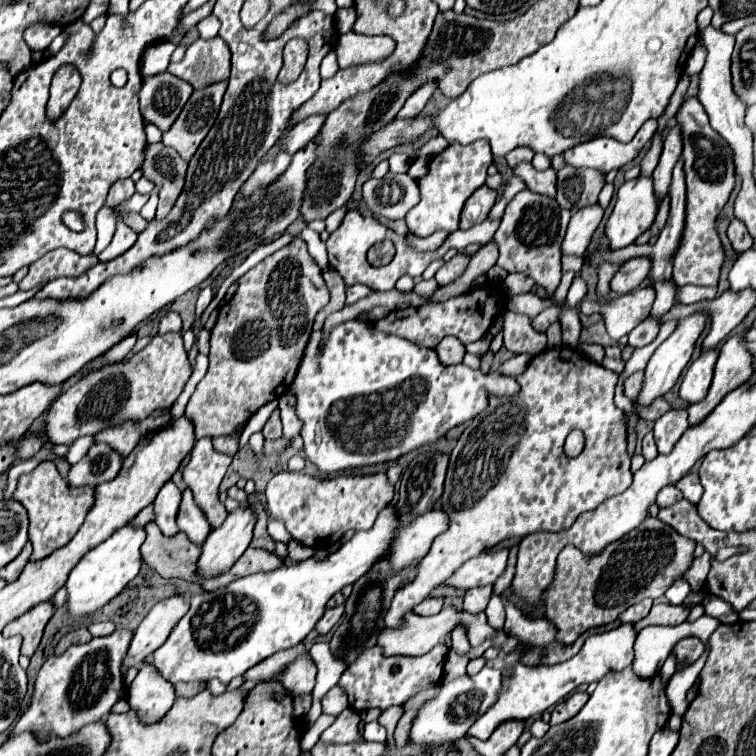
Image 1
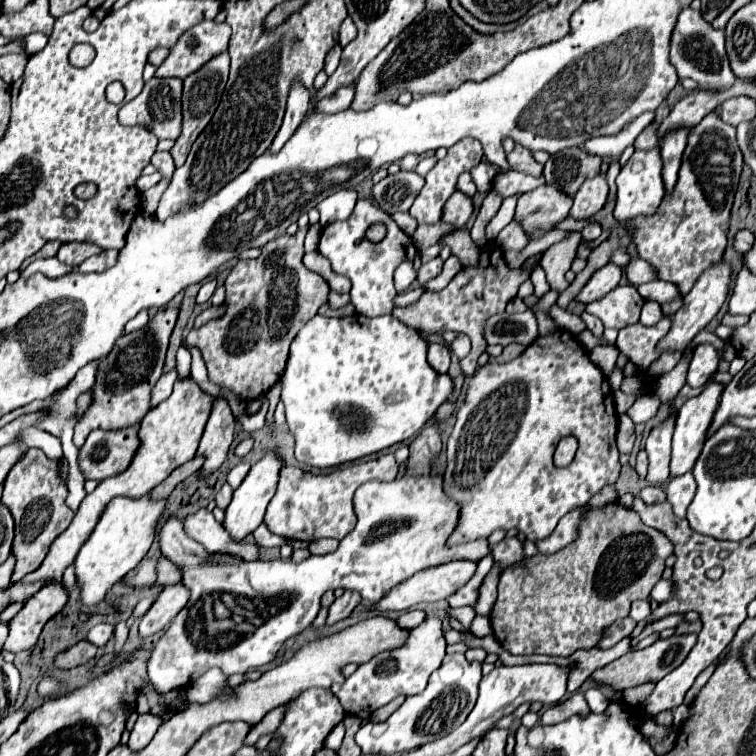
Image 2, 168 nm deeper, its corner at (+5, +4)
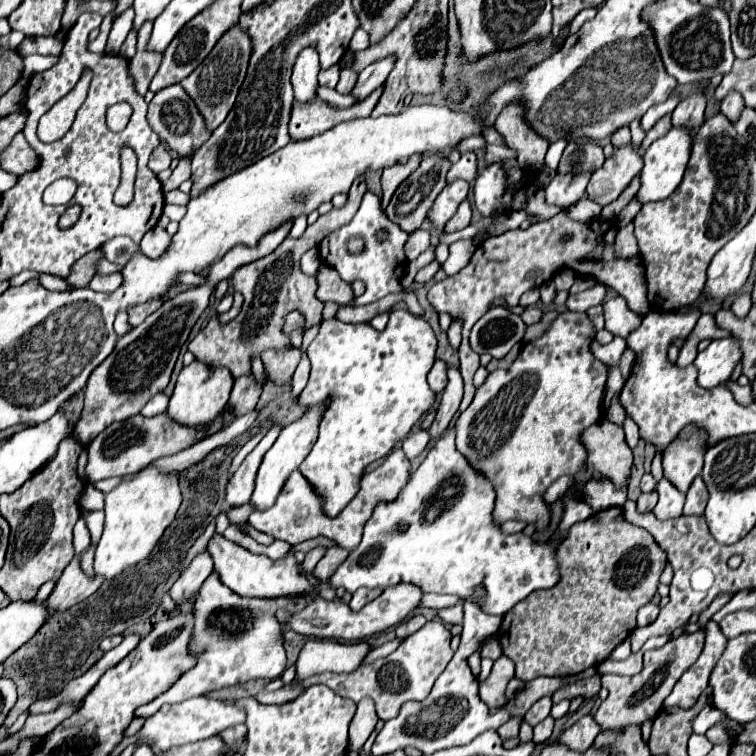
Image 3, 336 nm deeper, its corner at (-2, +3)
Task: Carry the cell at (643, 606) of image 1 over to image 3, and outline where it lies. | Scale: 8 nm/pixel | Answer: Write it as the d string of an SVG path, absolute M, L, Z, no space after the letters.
M652 601L646 603L644 607L640 607L640 611L638 611L638 627L644 627L644 625L650 625L652 621L656 621L658 613L660 613L660 607L656 603L652 603Z

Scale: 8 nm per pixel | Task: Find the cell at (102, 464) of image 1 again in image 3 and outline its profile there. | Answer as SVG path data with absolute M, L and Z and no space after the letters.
M228 405L224 407L224 411L216 417L216 421L212 421L212 425L208 425L206 429L198 427L186 427L180 425L176 421L172 421L168 417L168 413L160 413L156 417L144 417L144 415L134 415L126 421L120 423L112 423L108 429L104 429L102 433L98 433L98 437L88 445L88 465L86 465L86 477L88 481L100 481L106 477L126 477L126 475L134 475L138 471L142 471L144 467L148 467L152 461L160 459L160 457L168 457L174 453L180 453L192 445L196 445L198 441L218 433L224 429L224 413L228 411Z

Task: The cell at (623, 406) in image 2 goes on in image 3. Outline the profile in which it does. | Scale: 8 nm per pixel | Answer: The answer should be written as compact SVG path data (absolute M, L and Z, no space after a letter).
M626 416L623 424L623 430L627 444L630 448L634 448L640 440L638 426L634 423L634 421L632 421L632 419Z

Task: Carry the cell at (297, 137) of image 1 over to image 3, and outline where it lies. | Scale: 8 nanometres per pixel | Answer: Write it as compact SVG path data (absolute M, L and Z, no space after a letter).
M388 55L388 57L380 59L380 61L368 65L364 71L360 71L352 95L358 97L358 99L368 97L374 89L378 89L378 87L386 81L386 77L388 77L388 73L392 71L392 65L394 65L394 63L396 63L396 57Z

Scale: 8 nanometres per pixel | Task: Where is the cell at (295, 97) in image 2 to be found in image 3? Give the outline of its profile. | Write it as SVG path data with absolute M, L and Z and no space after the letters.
M308 45L300 51L300 57L296 59L292 67L292 85L294 85L294 97L296 101L312 101L316 99L316 87L318 87L318 75L320 63L318 53L314 45Z

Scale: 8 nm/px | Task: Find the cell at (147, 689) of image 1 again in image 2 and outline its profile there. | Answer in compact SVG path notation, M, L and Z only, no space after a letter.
M145 712L137 716L137 722L131 730L131 738L129 738L129 748L133 750L141 750L145 748L145 744L151 742L153 734L157 732L157 728L161 726L161 720L157 720L157 716L153 716L153 712Z

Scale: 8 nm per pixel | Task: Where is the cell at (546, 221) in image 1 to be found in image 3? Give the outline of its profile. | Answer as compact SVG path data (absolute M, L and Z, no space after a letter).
M580 173L580 177L572 175L556 175L548 189L546 189L546 201L552 205L568 207L574 201L580 201L586 195L586 185L590 181L592 173Z

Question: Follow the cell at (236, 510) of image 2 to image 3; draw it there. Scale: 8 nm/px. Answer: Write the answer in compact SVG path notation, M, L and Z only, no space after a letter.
M324 401L322 405L314 405L314 407L306 409L306 413L304 413L300 419L288 423L288 425L282 429L282 433L280 433L280 437L276 439L276 443L266 451L266 455L264 455L264 459L262 459L262 465L260 465L260 469L258 469L258 475L256 475L256 489L254 489L252 499L250 499L250 503L252 503L256 509L268 509L268 507L272 507L274 501L276 501L276 497L280 495L282 485L284 485L284 481L288 479L288 475L290 475L294 469L298 469L300 463L306 459L306 455L310 453L312 445L316 443L320 417L324 415L324 409L326 409L326 407L328 407L328 401Z

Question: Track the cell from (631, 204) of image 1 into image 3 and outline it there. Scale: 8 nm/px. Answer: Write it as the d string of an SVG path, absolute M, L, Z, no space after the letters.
M672 127L664 137L654 141L650 145L650 149L644 153L644 169L640 171L642 187L640 187L636 197L642 203L666 199L680 185L680 181L684 177L684 171L688 167L690 149L692 149L692 131L688 131L684 127Z

